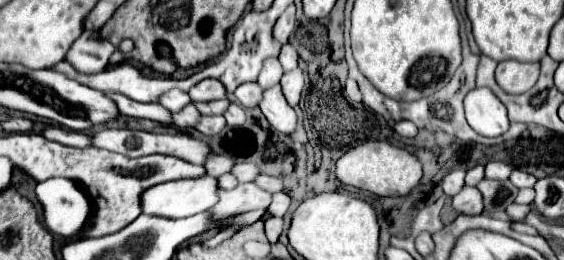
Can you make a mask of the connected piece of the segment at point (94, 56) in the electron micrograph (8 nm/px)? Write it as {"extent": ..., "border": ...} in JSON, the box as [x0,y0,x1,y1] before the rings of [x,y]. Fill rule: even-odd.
{"extent":[67,32,115,74],"border":[[[85,32],[79,40],[75,40],[67,56],[67,62],[85,64],[85,66],[75,66],[75,68],[85,74],[95,74],[107,68],[113,52],[115,52],[115,46],[109,40],[101,38],[99,32]]]}

